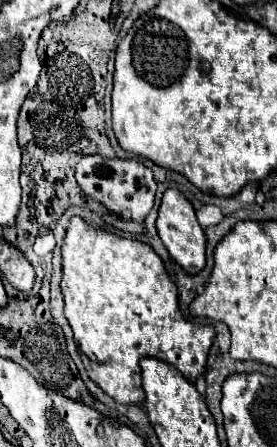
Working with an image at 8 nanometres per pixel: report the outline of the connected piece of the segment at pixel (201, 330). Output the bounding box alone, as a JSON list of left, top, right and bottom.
[60,216,216,404]

